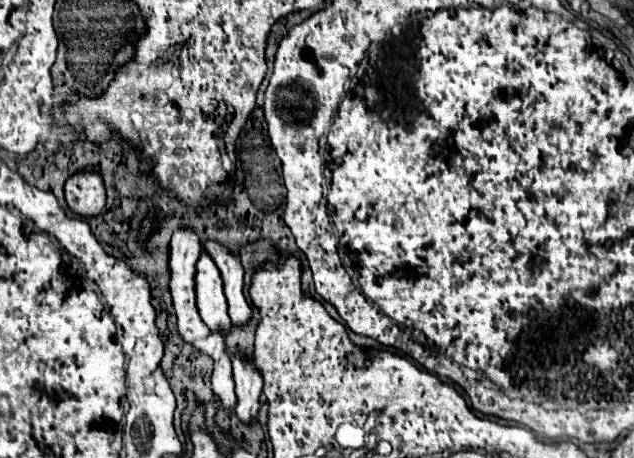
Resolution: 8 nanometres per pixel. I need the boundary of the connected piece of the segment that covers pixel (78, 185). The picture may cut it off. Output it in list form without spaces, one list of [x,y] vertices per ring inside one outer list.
[[[83,170],[65,182],[65,198],[71,212],[95,216],[105,208],[105,184],[99,172]]]

